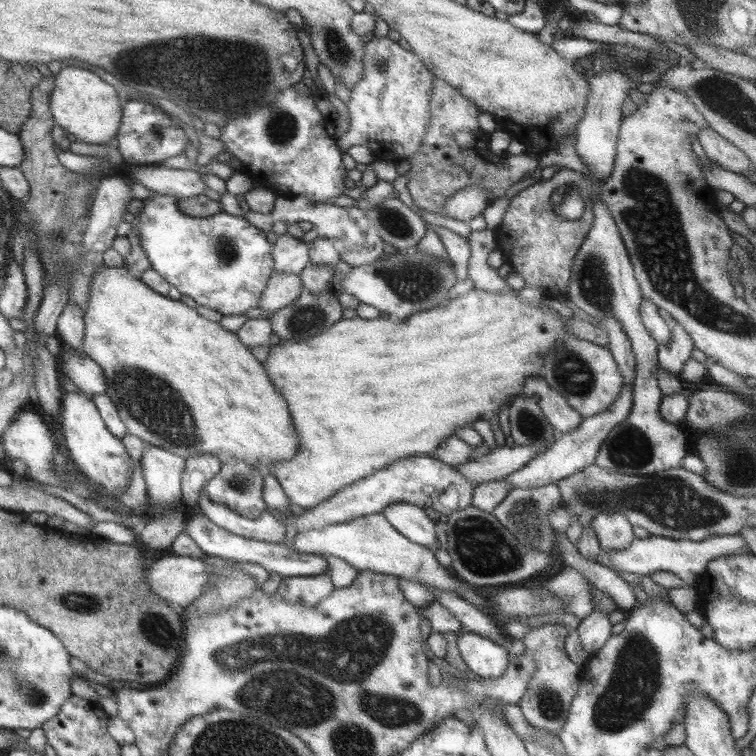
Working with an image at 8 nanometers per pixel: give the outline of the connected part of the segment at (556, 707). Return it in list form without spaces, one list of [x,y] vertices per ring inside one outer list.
[[[543,624],[541,627],[529,628],[523,635],[522,642],[524,650],[535,662],[535,671],[527,681],[527,688],[523,696],[517,702],[523,718],[535,729],[543,729],[557,734],[563,727],[565,717],[579,687],[581,679],[579,668],[567,658],[564,649],[569,628],[561,624]]]

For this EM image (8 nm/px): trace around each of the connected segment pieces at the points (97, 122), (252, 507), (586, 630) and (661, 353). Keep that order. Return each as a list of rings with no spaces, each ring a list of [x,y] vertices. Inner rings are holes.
[[[66,66],[54,77],[49,108],[52,120],[79,141],[91,144],[114,143],[121,122],[121,101],[113,86],[94,72]]]
[[[229,459],[213,475],[202,493],[211,503],[221,504],[245,518],[254,519],[267,511],[262,500],[264,474],[245,461]]]
[[[591,610],[585,618],[580,619],[576,628],[578,640],[589,655],[601,649],[609,638],[612,624],[608,617],[609,614],[603,611]]]
[[[677,322],[672,323],[670,330],[669,339],[658,344],[656,358],[662,370],[676,375],[681,371],[683,363],[690,358],[693,341],[687,331]]]

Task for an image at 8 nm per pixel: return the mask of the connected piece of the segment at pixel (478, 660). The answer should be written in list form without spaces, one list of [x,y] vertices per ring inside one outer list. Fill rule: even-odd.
[[[463,631],[458,635],[456,646],[467,668],[481,678],[499,678],[507,668],[506,648],[484,636]]]

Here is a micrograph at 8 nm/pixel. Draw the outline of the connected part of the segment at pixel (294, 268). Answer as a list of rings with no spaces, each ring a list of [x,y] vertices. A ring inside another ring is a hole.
[[[287,233],[278,235],[275,243],[270,245],[270,254],[274,272],[299,274],[310,262],[309,244]]]

